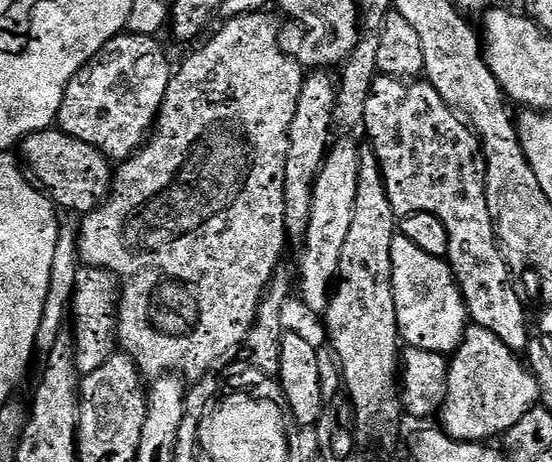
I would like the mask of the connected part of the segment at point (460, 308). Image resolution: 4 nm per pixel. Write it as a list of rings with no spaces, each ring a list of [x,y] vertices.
[[[395,233],[392,240],[392,288],[396,300],[396,324],[407,347],[453,355],[466,334],[468,315],[462,289],[454,279],[449,261],[428,256],[408,236]]]

